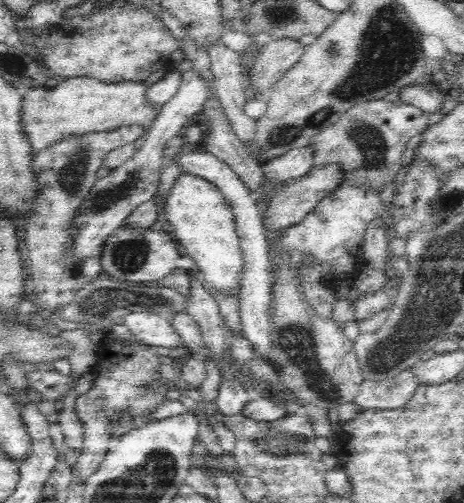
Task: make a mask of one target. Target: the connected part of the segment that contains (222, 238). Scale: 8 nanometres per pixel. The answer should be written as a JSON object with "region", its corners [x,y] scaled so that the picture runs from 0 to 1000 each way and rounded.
{"region":[[[394,344],[377,356],[366,382],[353,392],[351,419],[356,419],[360,433],[360,455],[375,469],[390,499],[427,527],[431,553],[438,555],[450,575],[478,583],[483,590],[513,588],[517,584],[519,541],[526,533],[526,507],[519,499],[498,410],[468,372],[450,358]]]}

